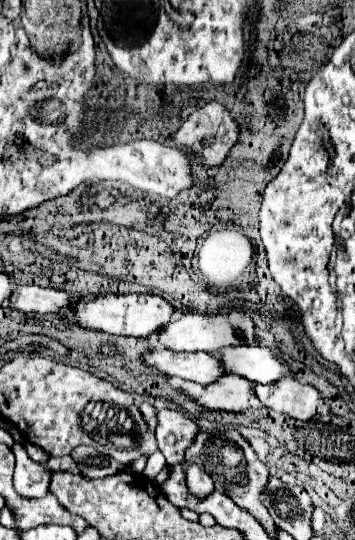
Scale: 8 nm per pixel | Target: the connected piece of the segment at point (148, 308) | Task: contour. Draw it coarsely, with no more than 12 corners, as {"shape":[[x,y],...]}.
{"shape":[[158,294],[82,298],[74,322],[148,338],[176,308]]}

